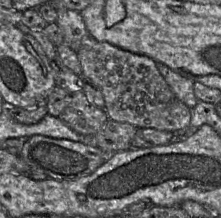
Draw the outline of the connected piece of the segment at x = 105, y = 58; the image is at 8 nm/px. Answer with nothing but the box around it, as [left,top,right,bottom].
[77,36,191,132]

